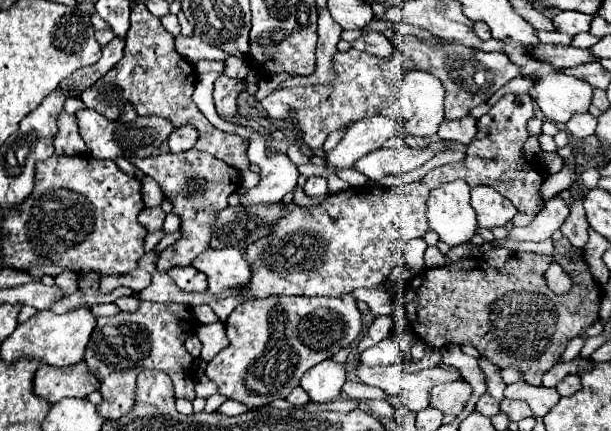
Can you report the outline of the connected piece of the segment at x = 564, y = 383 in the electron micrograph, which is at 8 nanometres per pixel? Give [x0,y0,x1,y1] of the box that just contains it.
[556,375,580,395]

